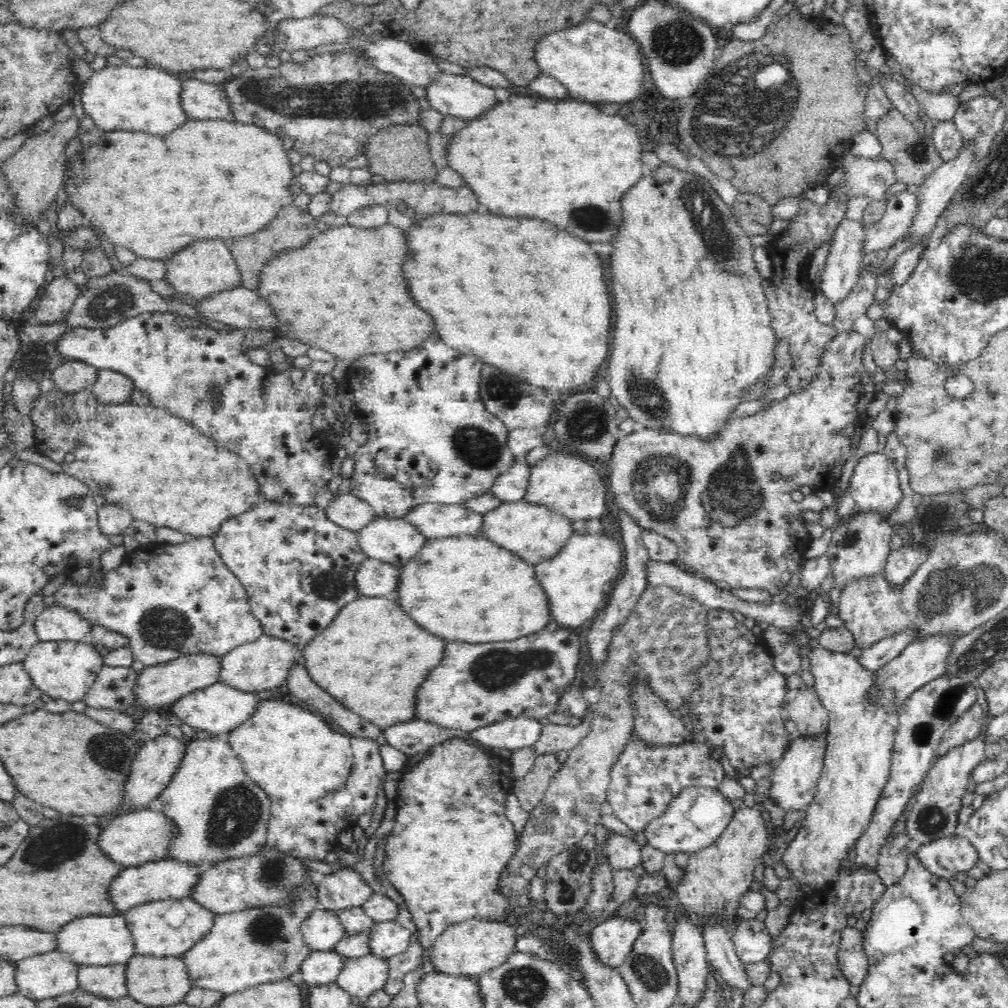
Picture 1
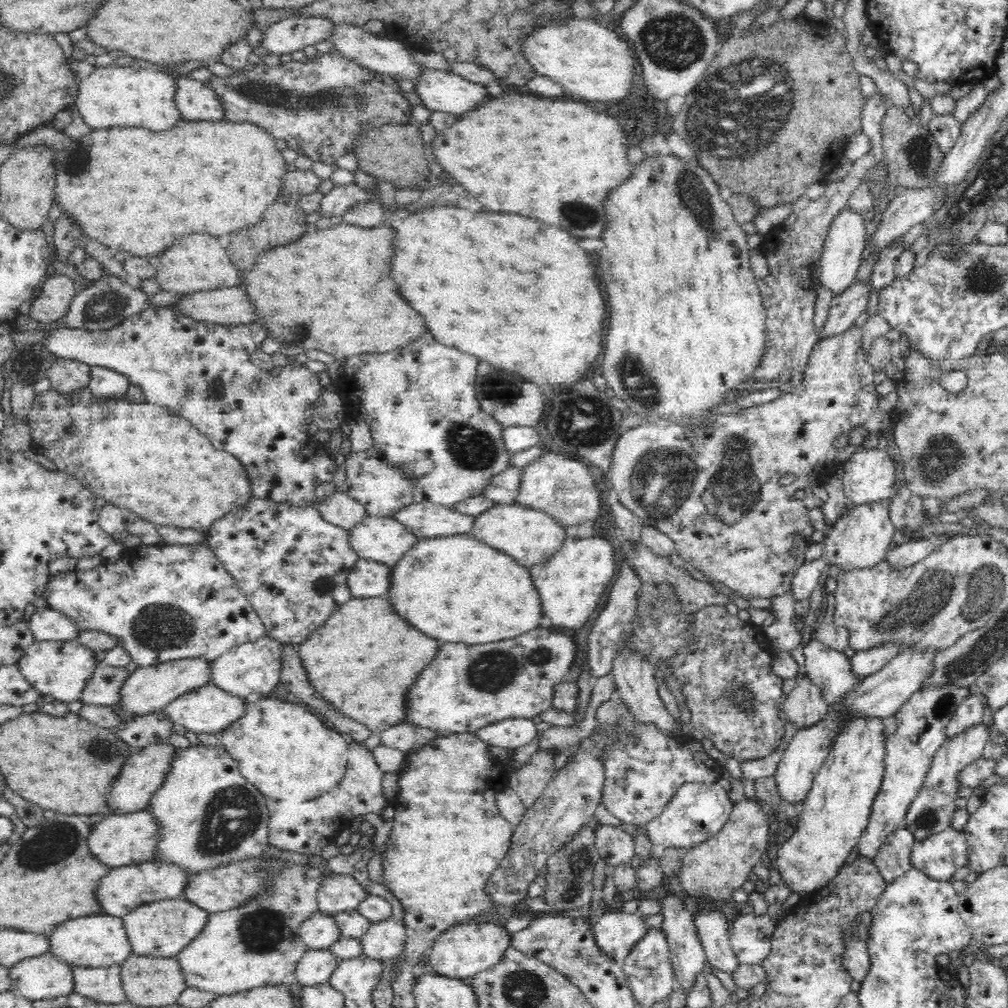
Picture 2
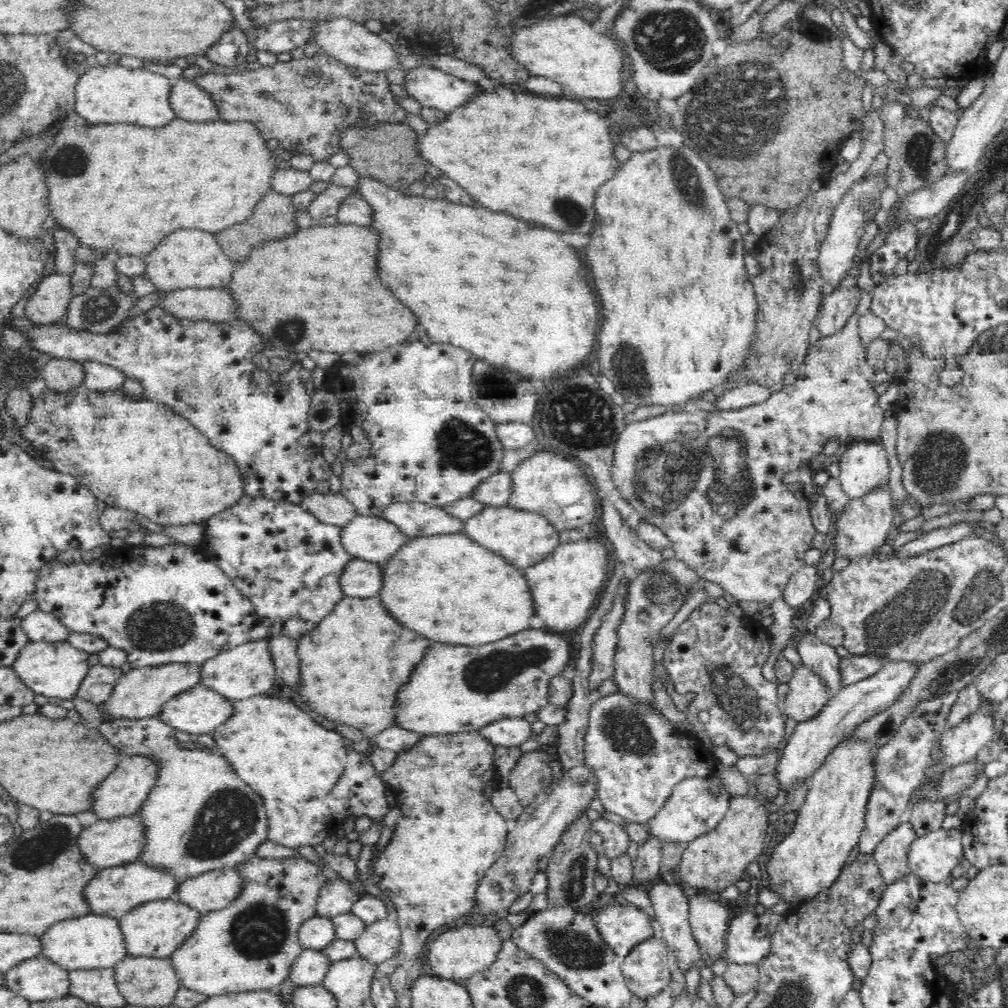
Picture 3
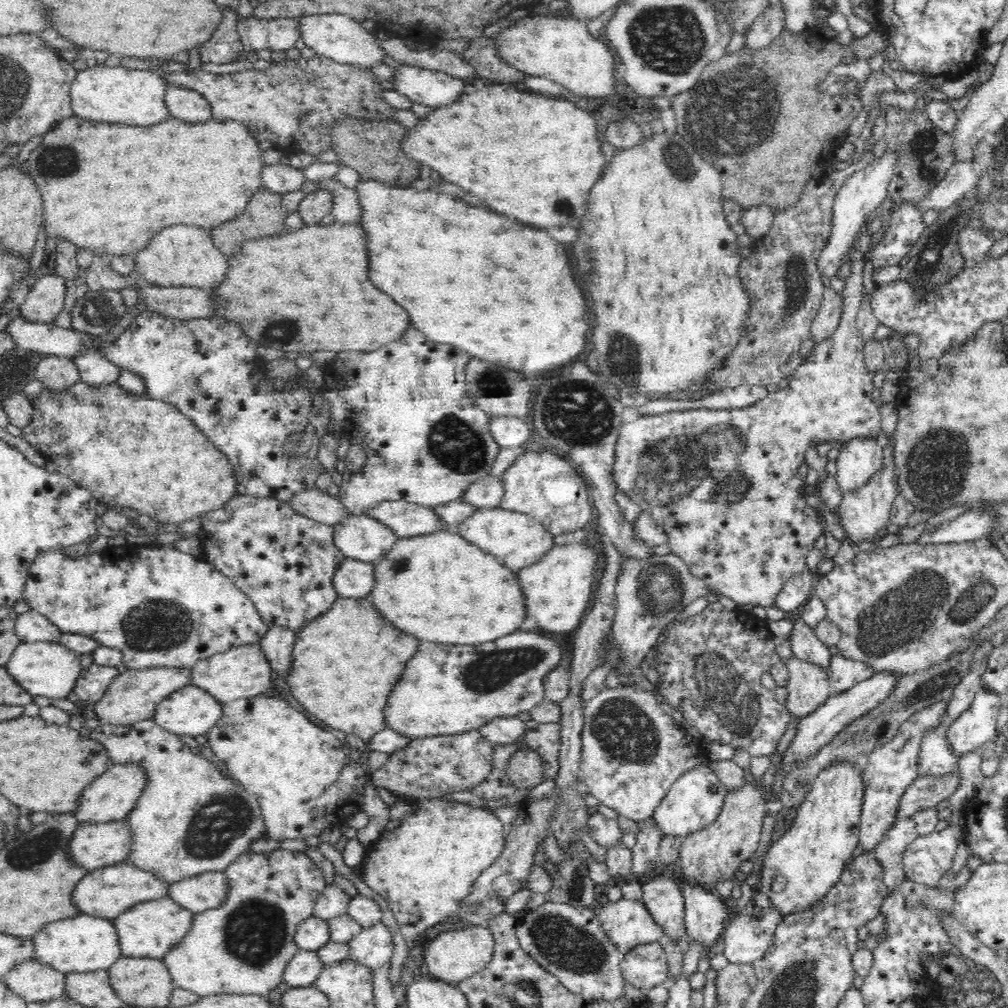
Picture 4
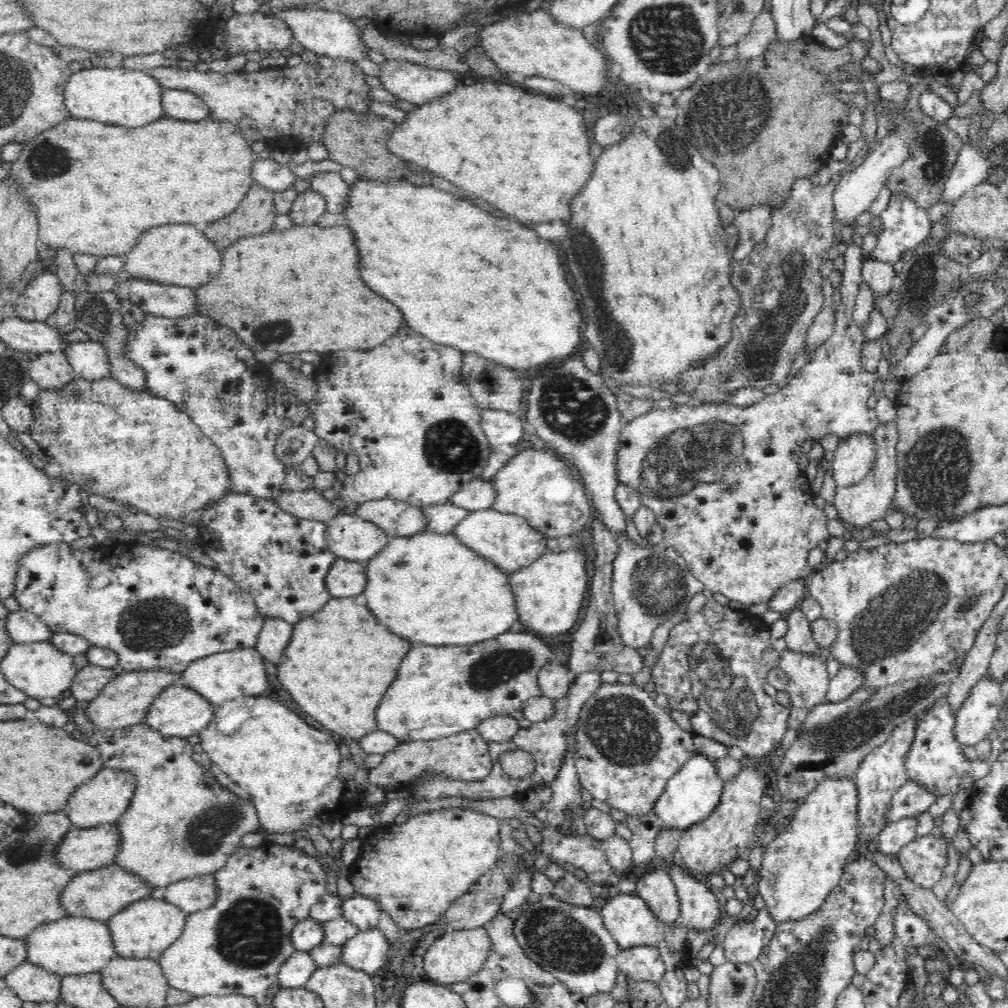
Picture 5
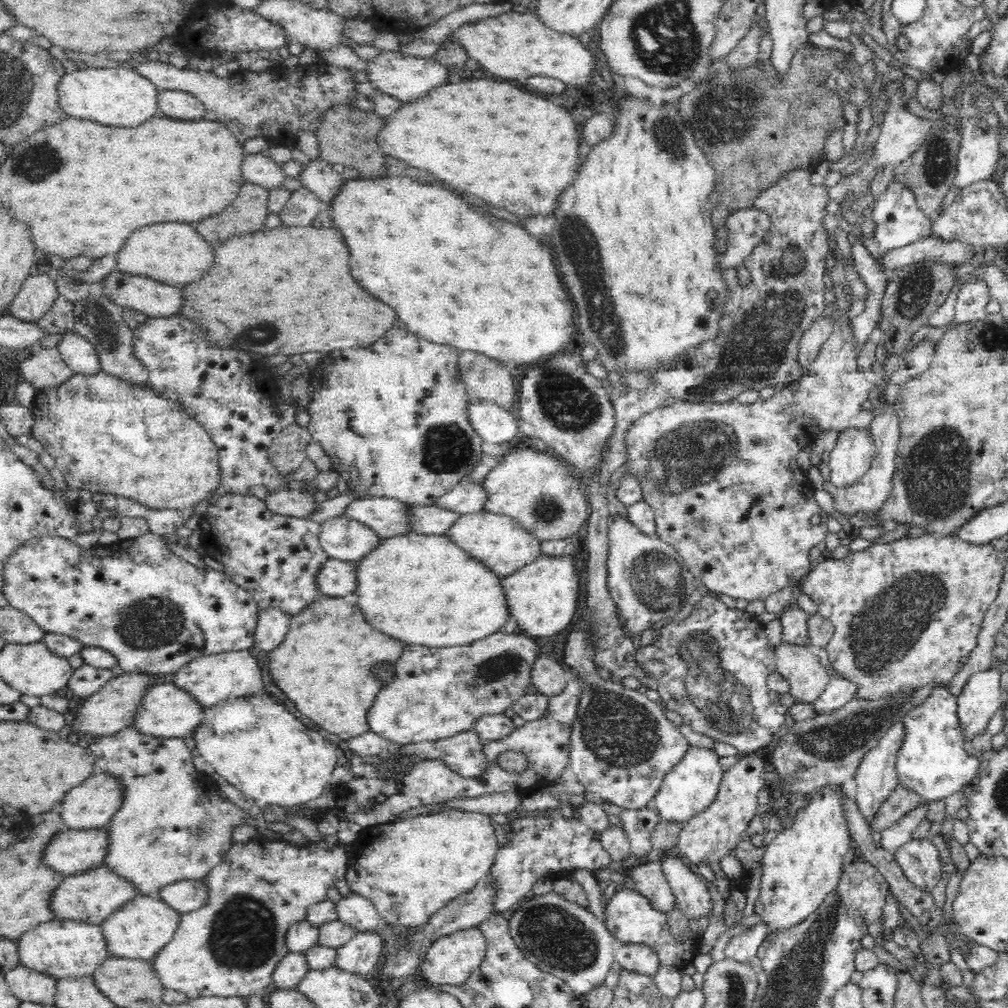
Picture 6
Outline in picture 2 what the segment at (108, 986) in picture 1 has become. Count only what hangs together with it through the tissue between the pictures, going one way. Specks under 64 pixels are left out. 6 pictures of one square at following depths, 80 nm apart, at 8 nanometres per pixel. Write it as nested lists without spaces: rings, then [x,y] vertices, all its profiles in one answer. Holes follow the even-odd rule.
[[[121,965],[73,967],[74,991],[98,1002],[119,1003],[127,1000],[122,987]]]

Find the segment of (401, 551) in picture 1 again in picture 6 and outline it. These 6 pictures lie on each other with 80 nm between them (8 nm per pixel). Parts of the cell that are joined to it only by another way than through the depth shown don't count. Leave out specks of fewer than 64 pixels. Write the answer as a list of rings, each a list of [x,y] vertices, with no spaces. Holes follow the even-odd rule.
[[[344,514],[322,522],[320,546],[332,558],[361,561],[381,544],[383,538],[366,525]]]

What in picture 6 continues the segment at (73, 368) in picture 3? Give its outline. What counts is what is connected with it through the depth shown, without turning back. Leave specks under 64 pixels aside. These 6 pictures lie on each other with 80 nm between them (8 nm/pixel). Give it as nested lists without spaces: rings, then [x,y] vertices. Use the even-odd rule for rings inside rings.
[[[58,346],[34,352],[21,365],[22,378],[38,390],[57,387],[75,373],[66,365]]]

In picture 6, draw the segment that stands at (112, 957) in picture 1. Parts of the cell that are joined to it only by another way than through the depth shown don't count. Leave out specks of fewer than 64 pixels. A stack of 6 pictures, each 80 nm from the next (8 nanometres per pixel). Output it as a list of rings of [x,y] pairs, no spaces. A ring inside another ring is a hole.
[[[54,919],[28,930],[18,939],[20,945],[20,964],[36,969],[53,977],[68,978],[94,974],[102,962],[112,957],[108,941],[98,923],[84,920]]]

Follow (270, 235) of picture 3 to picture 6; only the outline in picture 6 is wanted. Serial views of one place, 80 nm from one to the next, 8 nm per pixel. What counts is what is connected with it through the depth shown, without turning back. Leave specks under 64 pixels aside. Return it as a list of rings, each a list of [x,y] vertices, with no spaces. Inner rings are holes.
[[[247,181],[237,200],[198,226],[197,232],[212,244],[224,244],[232,236],[242,237],[263,231],[269,214],[269,189]]]

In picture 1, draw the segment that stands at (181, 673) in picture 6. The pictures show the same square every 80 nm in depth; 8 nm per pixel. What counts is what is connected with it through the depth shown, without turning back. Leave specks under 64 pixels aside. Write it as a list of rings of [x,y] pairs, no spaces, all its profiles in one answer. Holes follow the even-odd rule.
[[[263,634],[255,642],[248,642],[235,650],[222,655],[222,676],[220,681],[238,690],[250,691],[253,693],[282,688],[285,685],[290,670],[296,664],[303,663],[302,647],[282,638],[274,638]]]

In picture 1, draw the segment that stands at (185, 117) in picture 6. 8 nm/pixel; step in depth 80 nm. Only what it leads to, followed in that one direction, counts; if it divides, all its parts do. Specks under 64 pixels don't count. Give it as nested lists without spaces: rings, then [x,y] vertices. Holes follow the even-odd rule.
[[[186,79],[183,84],[182,105],[194,121],[233,121],[233,106],[226,90],[220,85]]]

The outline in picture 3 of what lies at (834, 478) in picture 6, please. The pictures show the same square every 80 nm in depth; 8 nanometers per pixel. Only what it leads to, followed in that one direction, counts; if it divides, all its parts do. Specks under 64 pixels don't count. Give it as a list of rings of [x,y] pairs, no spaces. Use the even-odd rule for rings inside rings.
[[[873,440],[852,441],[840,457],[839,467],[843,491],[851,499],[862,499],[878,488],[886,488],[890,480],[888,454]]]

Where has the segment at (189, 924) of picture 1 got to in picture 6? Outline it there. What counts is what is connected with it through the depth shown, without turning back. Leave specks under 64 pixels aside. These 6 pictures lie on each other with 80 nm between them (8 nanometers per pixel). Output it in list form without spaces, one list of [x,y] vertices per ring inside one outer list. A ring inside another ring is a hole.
[[[138,895],[126,902],[114,914],[100,924],[108,941],[108,950],[114,957],[153,960],[177,933],[181,912],[166,904],[157,896]]]

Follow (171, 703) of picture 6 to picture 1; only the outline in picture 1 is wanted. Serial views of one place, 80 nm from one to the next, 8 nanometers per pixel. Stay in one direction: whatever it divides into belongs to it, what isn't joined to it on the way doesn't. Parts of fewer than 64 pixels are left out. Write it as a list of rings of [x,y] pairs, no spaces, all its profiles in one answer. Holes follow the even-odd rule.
[[[220,681],[183,696],[167,711],[169,714],[176,715],[182,723],[195,729],[207,730],[212,736],[225,736],[232,730],[238,729],[238,726],[242,726],[246,720],[253,718],[260,704],[260,698],[256,693],[238,690],[238,687]]]

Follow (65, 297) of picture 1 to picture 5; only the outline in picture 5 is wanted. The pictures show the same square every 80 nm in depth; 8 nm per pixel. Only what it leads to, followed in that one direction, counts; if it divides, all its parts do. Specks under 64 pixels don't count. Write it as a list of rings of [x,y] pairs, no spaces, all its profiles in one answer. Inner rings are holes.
[[[40,270],[20,293],[14,314],[27,321],[46,323],[58,310],[63,291],[58,275]]]

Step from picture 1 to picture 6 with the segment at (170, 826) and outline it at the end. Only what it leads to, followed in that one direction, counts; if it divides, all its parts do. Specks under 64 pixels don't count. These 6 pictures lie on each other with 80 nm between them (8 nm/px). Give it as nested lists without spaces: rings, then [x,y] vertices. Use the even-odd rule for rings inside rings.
[[[108,826],[86,830],[66,828],[48,846],[45,863],[66,876],[83,873],[104,865],[110,844]]]

